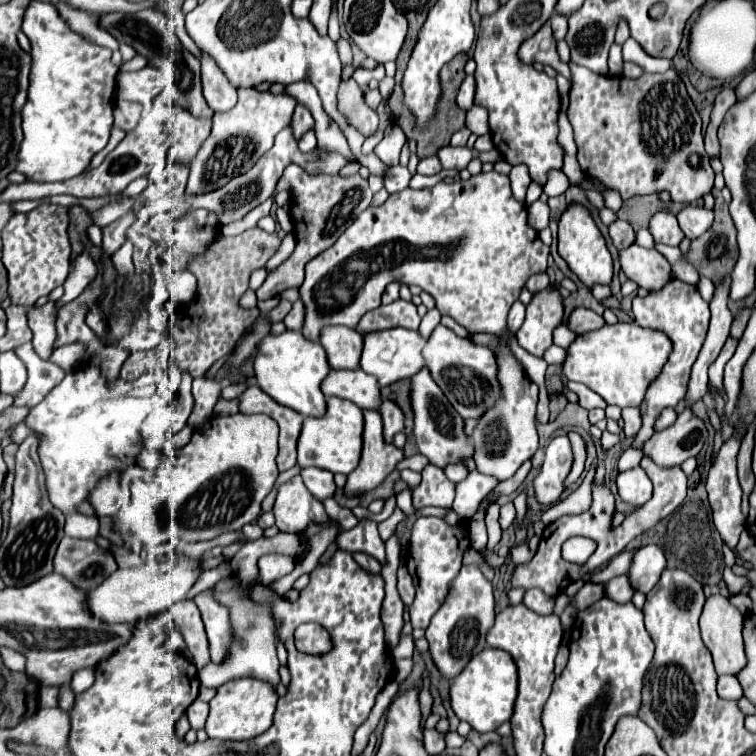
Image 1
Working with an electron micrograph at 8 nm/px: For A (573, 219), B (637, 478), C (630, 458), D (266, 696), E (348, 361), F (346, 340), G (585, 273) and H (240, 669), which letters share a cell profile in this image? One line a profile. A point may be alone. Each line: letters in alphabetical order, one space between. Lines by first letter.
A G
B
C
D
E F
H

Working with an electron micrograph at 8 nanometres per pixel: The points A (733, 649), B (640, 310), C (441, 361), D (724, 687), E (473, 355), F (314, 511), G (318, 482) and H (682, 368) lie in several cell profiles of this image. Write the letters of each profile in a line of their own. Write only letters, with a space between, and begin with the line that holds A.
A
B H
C E
D
F
G

